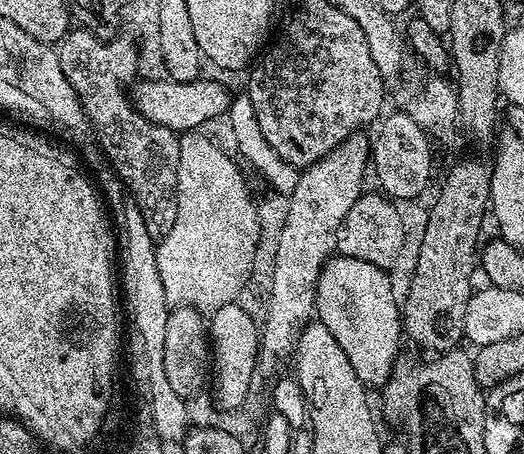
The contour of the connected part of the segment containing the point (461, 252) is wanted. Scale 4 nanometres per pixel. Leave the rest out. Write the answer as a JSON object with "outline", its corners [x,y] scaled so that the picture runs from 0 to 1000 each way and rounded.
{"outline":[[[880,350],[849,385],[849,405],[811,482],[811,511],[803,518],[803,537],[796,544],[796,590],[788,597],[788,617],[781,623],[781,643],[769,650],[769,729],[805,764],[811,778],[847,778],[866,771],[872,753],[882,753],[887,718],[884,698],[891,698],[891,663],[903,652],[903,588],[914,579],[914,535],[918,498],[937,456],[939,366],[918,350]]]}

